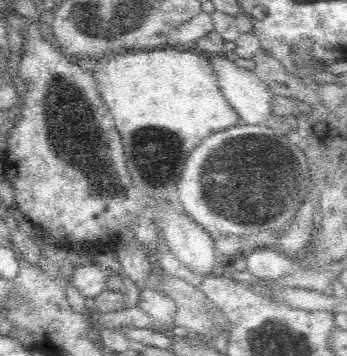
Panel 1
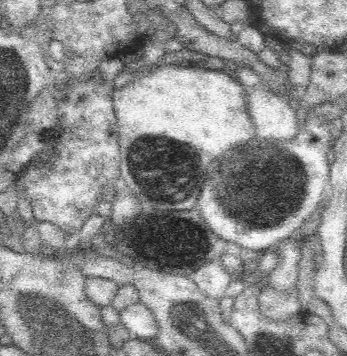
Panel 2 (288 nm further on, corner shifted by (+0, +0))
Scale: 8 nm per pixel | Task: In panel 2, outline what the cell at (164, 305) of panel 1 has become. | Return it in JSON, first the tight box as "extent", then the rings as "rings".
{"extent":[118,302,158,340],"rings":[[[140,302],[122,310],[118,322],[126,330],[126,336],[132,340],[152,340],[158,334],[158,322],[152,310]]]}

